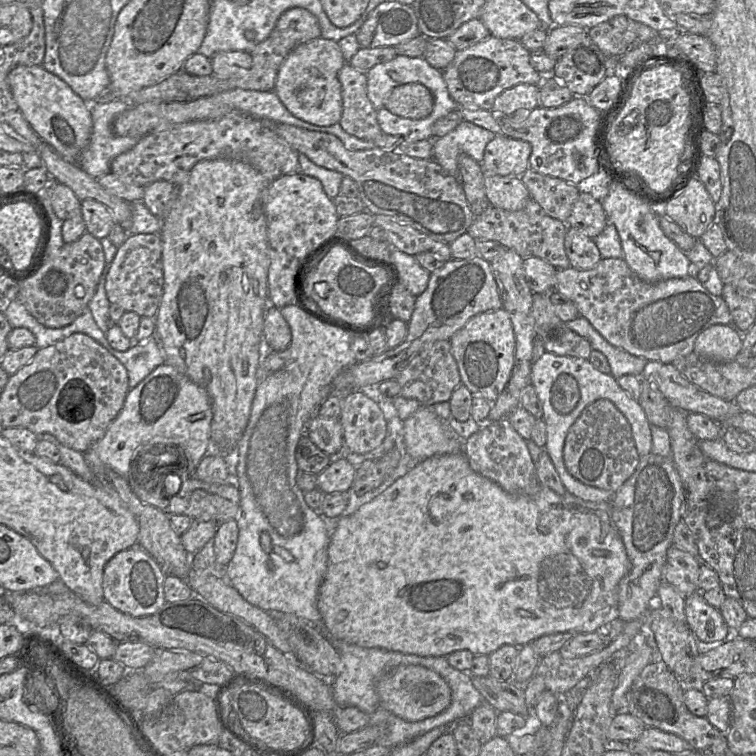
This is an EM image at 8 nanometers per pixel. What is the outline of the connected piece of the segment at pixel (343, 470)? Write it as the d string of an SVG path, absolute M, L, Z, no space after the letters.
M344 458L330 462L316 476L317 488L324 494L348 492L354 480L355 470L356 467Z

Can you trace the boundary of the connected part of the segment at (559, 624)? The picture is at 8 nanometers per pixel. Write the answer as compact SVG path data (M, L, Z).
M462 451L435 455L414 463L405 475L353 514L338 517L327 554L327 570L319 587L317 607L330 637L365 648L382 648L419 656L447 657L458 650L469 650L475 656L490 655L502 645L522 647L547 634L604 631L618 618L619 583L630 569L625 546L612 520L611 501L586 501L570 492L559 495L545 486L541 486L534 495L508 493L475 472Z

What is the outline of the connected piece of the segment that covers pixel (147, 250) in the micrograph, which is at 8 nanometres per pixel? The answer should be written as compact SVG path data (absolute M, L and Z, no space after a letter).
M129 234L110 265L105 290L111 304L141 317L154 318L163 295L162 240L159 234Z

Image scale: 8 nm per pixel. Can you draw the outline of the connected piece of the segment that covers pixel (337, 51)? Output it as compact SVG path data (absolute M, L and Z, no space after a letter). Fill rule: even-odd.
M316 38L294 48L282 62L274 91L287 110L295 117L317 126L339 123L342 114L342 89L338 79L340 69L346 64L338 42Z

